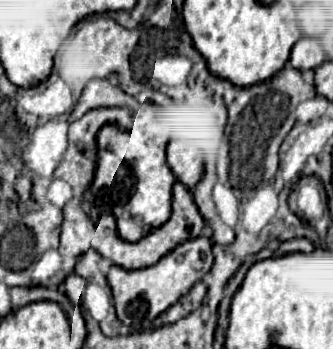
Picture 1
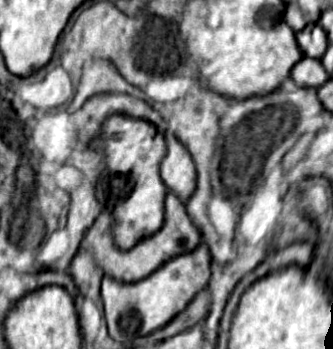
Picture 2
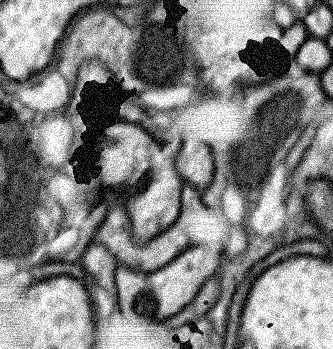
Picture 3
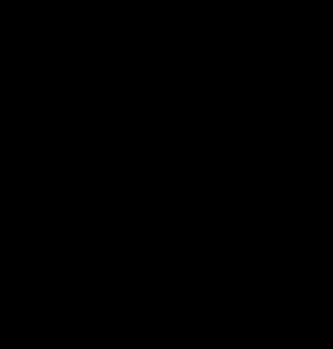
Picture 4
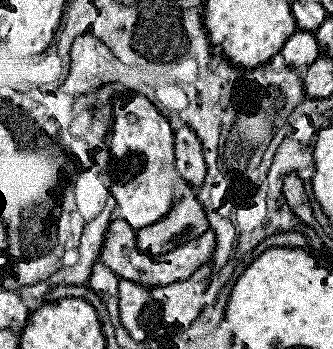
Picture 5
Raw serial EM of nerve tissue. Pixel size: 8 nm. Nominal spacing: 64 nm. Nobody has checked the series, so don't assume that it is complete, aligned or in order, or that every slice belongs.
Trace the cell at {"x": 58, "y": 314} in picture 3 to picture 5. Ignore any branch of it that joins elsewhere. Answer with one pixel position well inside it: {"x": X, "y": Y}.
{"x": 63, "y": 342}

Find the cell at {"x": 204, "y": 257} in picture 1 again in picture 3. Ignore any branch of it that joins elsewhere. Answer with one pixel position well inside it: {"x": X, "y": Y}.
{"x": 148, "y": 299}

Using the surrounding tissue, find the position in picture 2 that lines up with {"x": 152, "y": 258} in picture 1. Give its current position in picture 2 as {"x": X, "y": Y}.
{"x": 143, "y": 271}

